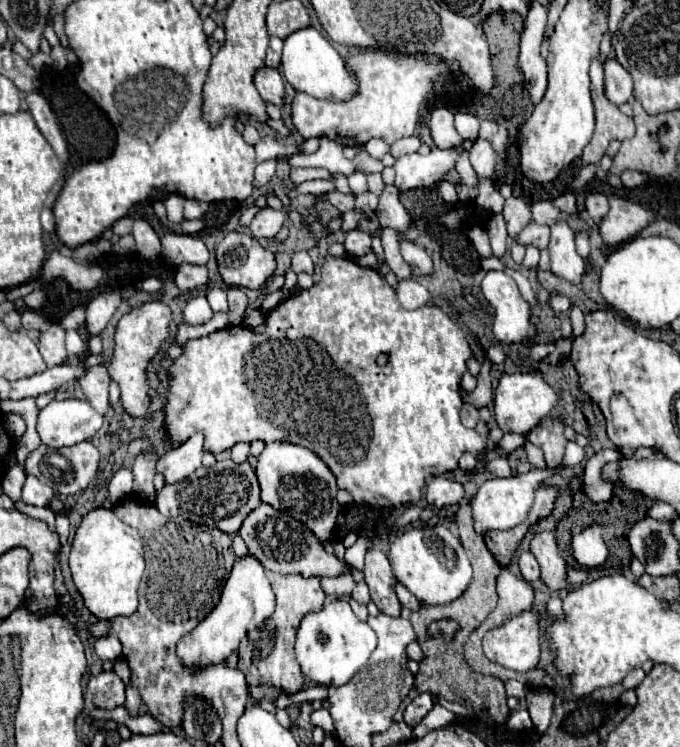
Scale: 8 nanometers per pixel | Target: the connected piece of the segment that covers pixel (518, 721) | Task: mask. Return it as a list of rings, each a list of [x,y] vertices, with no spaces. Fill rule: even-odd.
[[[518,710],[511,713],[507,722],[507,728],[510,730],[530,730],[532,722],[528,716],[528,710]]]

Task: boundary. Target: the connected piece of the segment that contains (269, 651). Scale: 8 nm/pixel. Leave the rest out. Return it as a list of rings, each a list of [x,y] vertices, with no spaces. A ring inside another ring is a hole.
[[[276,572],[266,574],[272,590],[276,594],[276,612],[262,624],[260,640],[248,644],[246,650],[238,654],[238,670],[246,676],[250,686],[274,686],[284,694],[294,694],[304,684],[304,674],[294,658],[294,638],[300,626],[302,616],[308,612],[318,612],[324,602],[324,592],[320,588],[318,578],[302,578],[302,576],[282,576]]]

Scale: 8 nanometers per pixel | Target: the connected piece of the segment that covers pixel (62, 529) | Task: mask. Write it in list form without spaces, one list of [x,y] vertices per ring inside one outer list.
[[[57,514],[55,521],[55,529],[59,534],[62,548],[67,544],[67,539],[70,533],[70,521],[66,514]]]

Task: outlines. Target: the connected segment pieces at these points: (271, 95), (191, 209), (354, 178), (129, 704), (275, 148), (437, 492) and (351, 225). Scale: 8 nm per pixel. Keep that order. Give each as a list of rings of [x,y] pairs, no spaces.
[[[262,68],[256,78],[254,78],[254,84],[262,96],[264,102],[270,102],[270,104],[276,104],[276,106],[282,106],[284,104],[284,96],[286,96],[286,90],[284,90],[284,80],[280,76],[278,70],[274,68]]]
[[[188,200],[186,202],[186,208],[184,208],[184,218],[186,220],[202,218],[208,208],[210,208],[210,204],[204,204],[204,202],[198,202],[198,200]]]
[[[354,172],[354,174],[350,174],[350,190],[352,190],[352,194],[364,194],[366,190],[368,190],[368,184],[366,184],[366,176],[364,174],[360,174],[360,172]]]
[[[126,686],[126,702],[124,702],[124,708],[128,710],[130,716],[136,716],[138,710],[140,710],[140,704],[142,704],[142,698],[138,694],[136,688],[132,686]]]
[[[262,138],[254,150],[256,150],[256,164],[276,156],[284,156],[284,146],[276,138]]]
[[[434,476],[426,488],[426,500],[436,508],[454,506],[464,500],[464,486],[448,476]]]
[[[356,210],[348,211],[342,214],[343,222],[341,229],[343,231],[351,231],[358,228],[361,216],[362,214]]]

